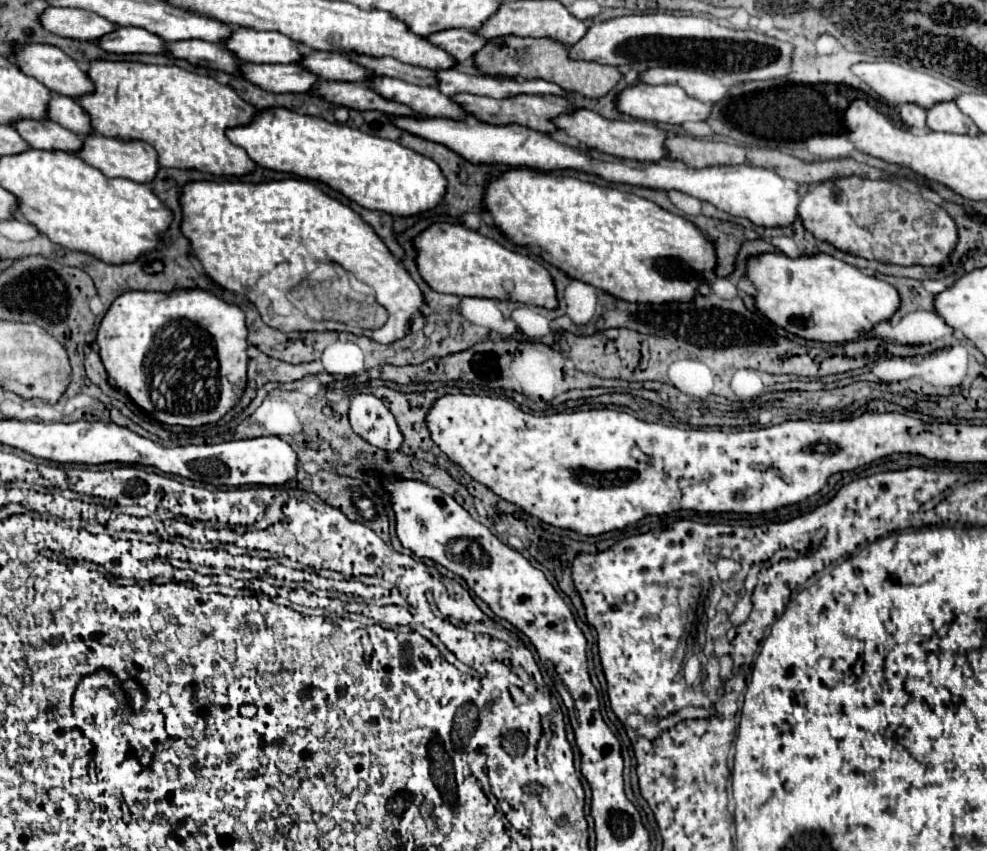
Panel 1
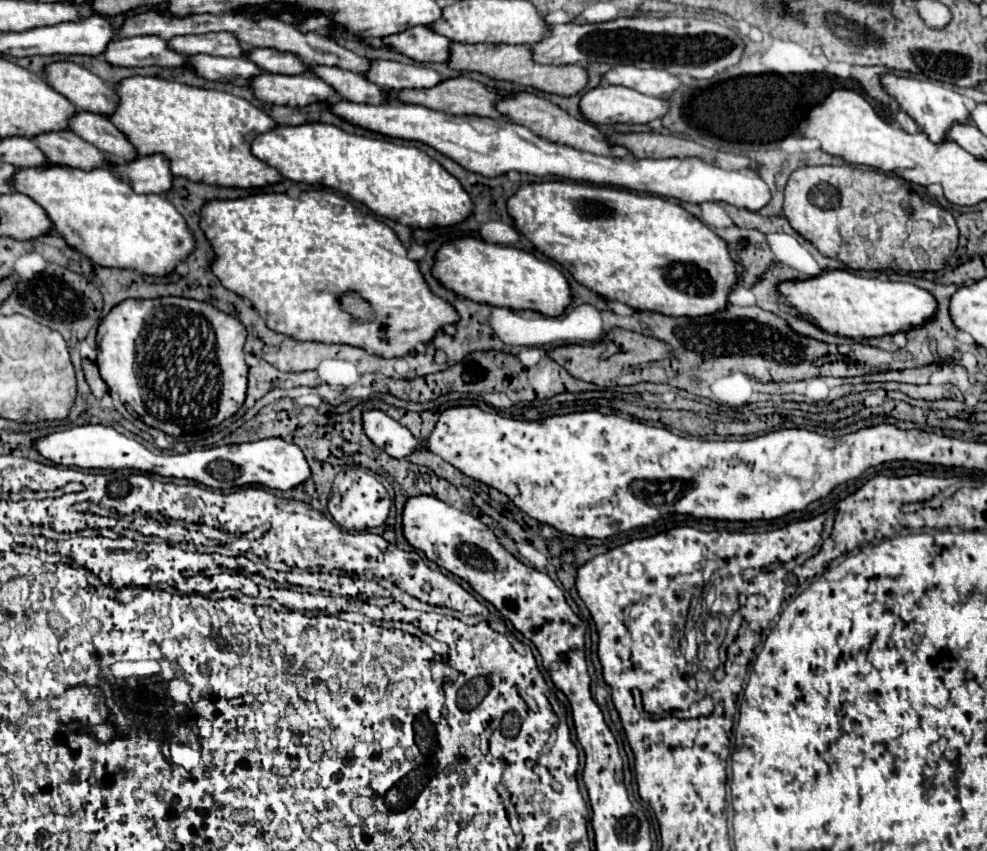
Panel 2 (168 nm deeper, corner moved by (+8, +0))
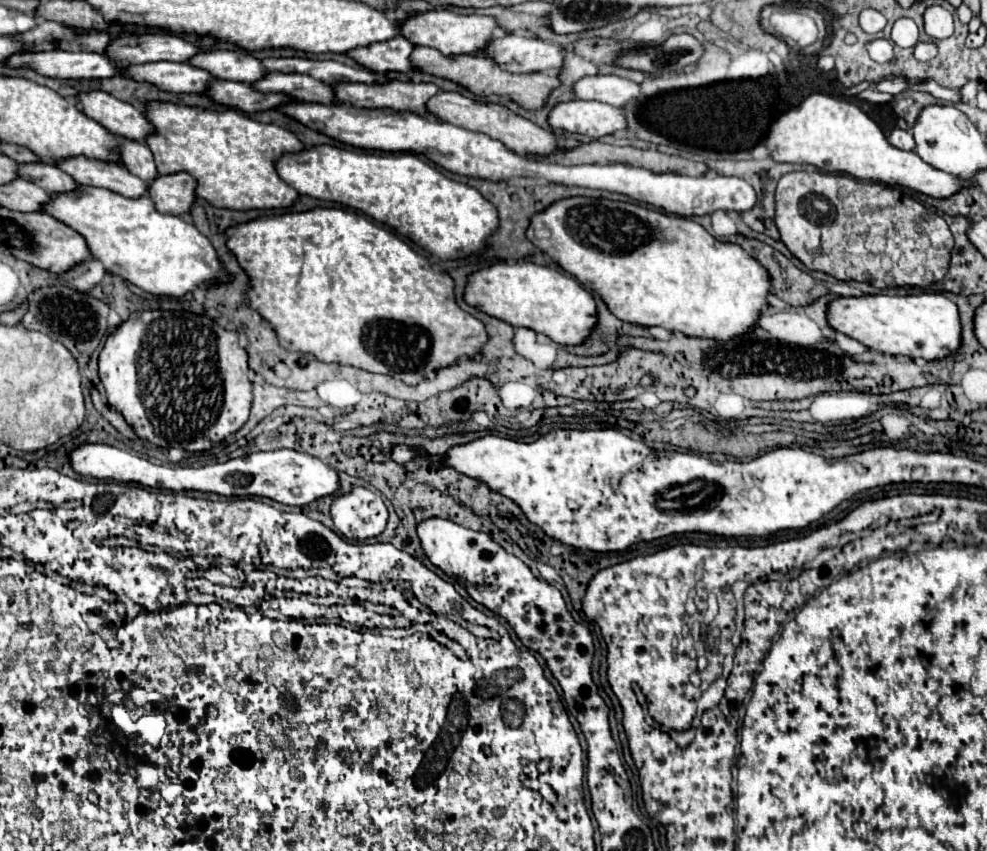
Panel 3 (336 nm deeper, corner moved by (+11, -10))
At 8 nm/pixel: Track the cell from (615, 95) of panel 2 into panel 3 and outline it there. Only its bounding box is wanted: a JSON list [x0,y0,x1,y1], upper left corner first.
[549,101,625,139]

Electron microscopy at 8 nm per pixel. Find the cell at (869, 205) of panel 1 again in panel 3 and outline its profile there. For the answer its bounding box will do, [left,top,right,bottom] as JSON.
[775,173,953,287]

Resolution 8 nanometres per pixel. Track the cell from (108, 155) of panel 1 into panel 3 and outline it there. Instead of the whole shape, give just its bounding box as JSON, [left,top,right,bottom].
[149,173,195,213]

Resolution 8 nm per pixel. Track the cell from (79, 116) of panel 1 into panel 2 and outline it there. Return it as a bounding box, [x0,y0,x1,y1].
[70,111,138,163]

